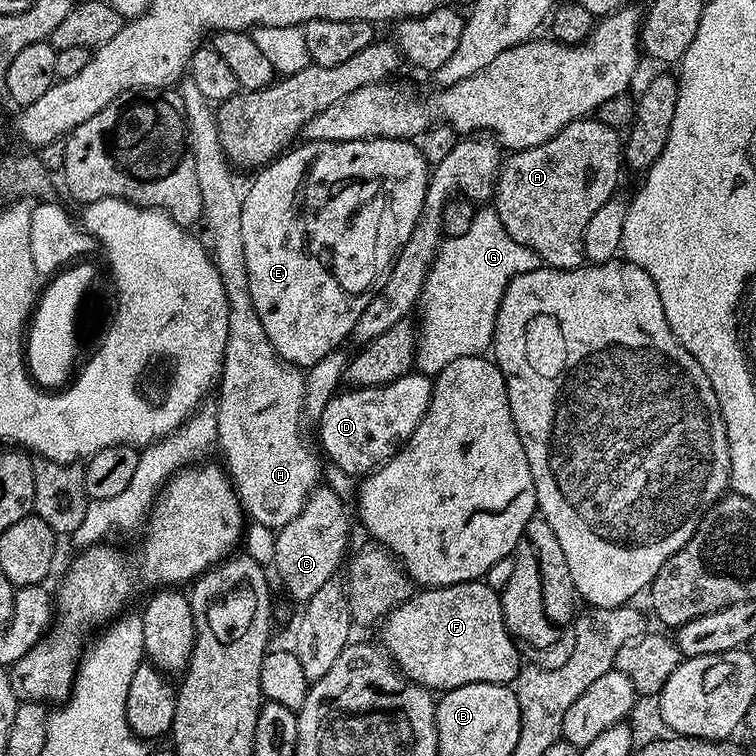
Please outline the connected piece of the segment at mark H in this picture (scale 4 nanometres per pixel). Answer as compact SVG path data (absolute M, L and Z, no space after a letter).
M184 78L179 81L178 91L182 102L184 103L184 113L188 119L188 140L190 141L190 151L194 154L194 171L198 173L198 194L202 194L202 206L204 207L203 223L208 223L208 236L212 239L210 243L210 255L215 263L216 269L220 272L220 277L224 283L226 290L226 298L228 299L228 342L224 351L224 366L220 369L220 378L218 381L218 389L220 388L220 396L216 400L216 417L218 418L218 426L216 427L216 438L218 448L224 451L223 463L226 465L226 471L231 479L233 486L236 488L236 495L240 498L240 505L249 517L252 516L264 528L272 528L271 530L279 530L282 526L286 526L286 522L290 522L304 508L305 502L309 496L316 491L320 480L320 460L321 457L315 456L312 453L310 445L304 441L304 432L300 429L300 422L305 419L303 410L304 382L305 373L297 368L294 364L287 364L279 354L274 350L274 346L266 338L266 332L262 330L262 322L260 316L254 310L254 302L250 294L250 282L248 281L248 271L246 270L246 254L242 250L242 192L241 189L236 189L236 180L232 177L230 162L224 154L224 147L220 142L220 131L215 124L215 113L213 105L206 99L202 98L202 94L198 91L198 86L194 86L191 78Z

